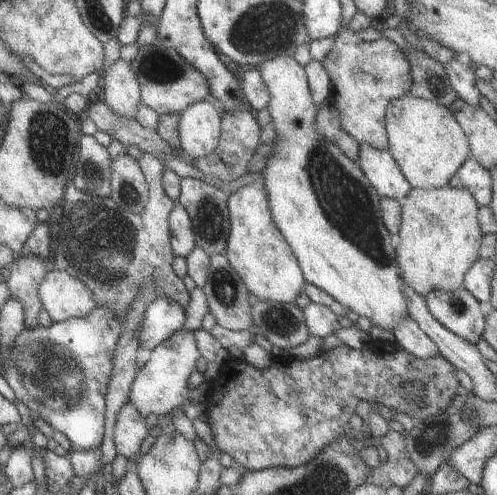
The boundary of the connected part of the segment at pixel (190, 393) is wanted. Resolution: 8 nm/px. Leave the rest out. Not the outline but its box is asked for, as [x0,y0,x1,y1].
[126,329,206,418]

